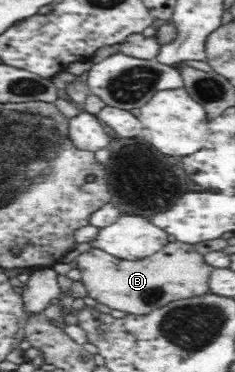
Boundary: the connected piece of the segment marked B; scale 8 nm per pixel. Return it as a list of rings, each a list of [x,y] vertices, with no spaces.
[[[174,242],[154,255],[136,261],[123,260],[104,250],[90,248],[76,256],[73,266],[82,274],[80,283],[89,297],[110,309],[132,315],[146,315],[171,301],[206,295],[209,293],[209,278],[213,270],[192,245]]]

